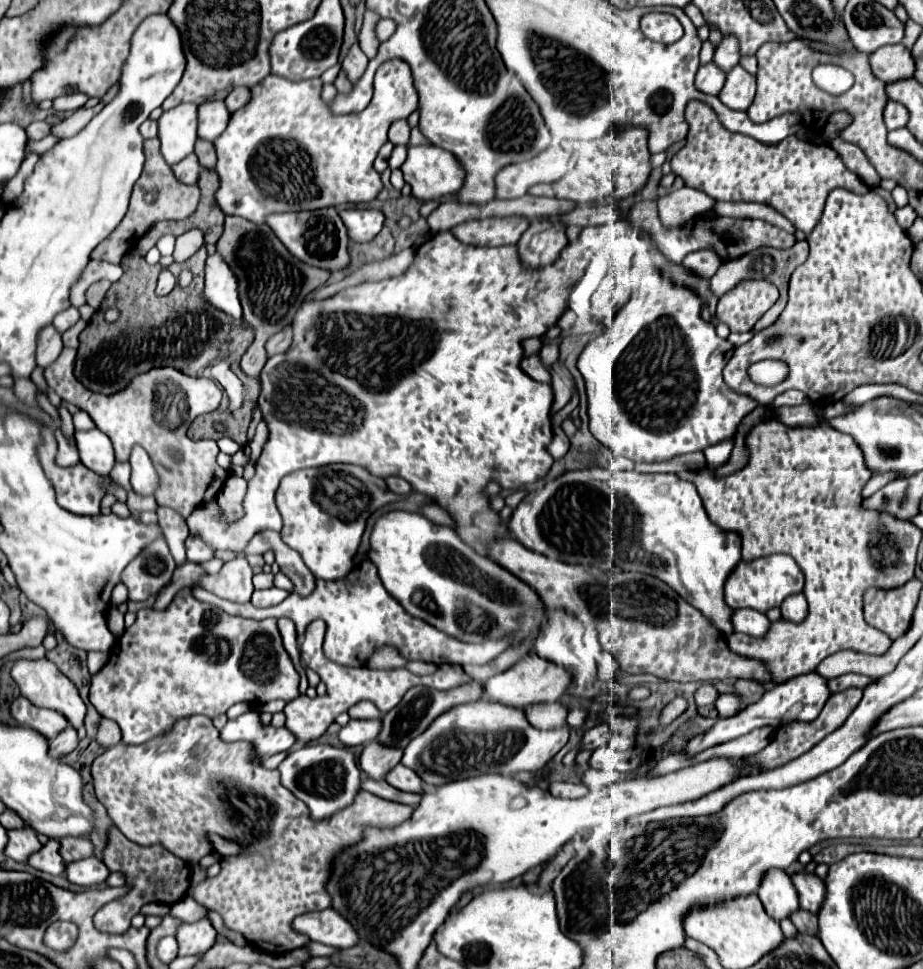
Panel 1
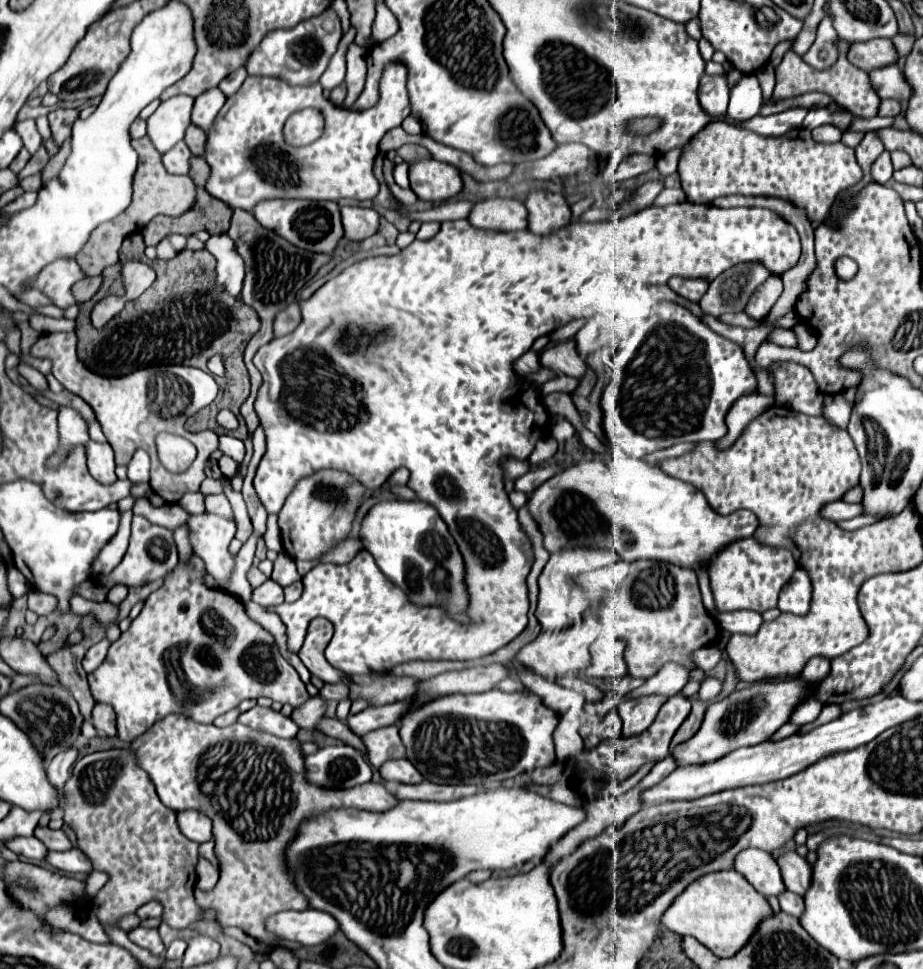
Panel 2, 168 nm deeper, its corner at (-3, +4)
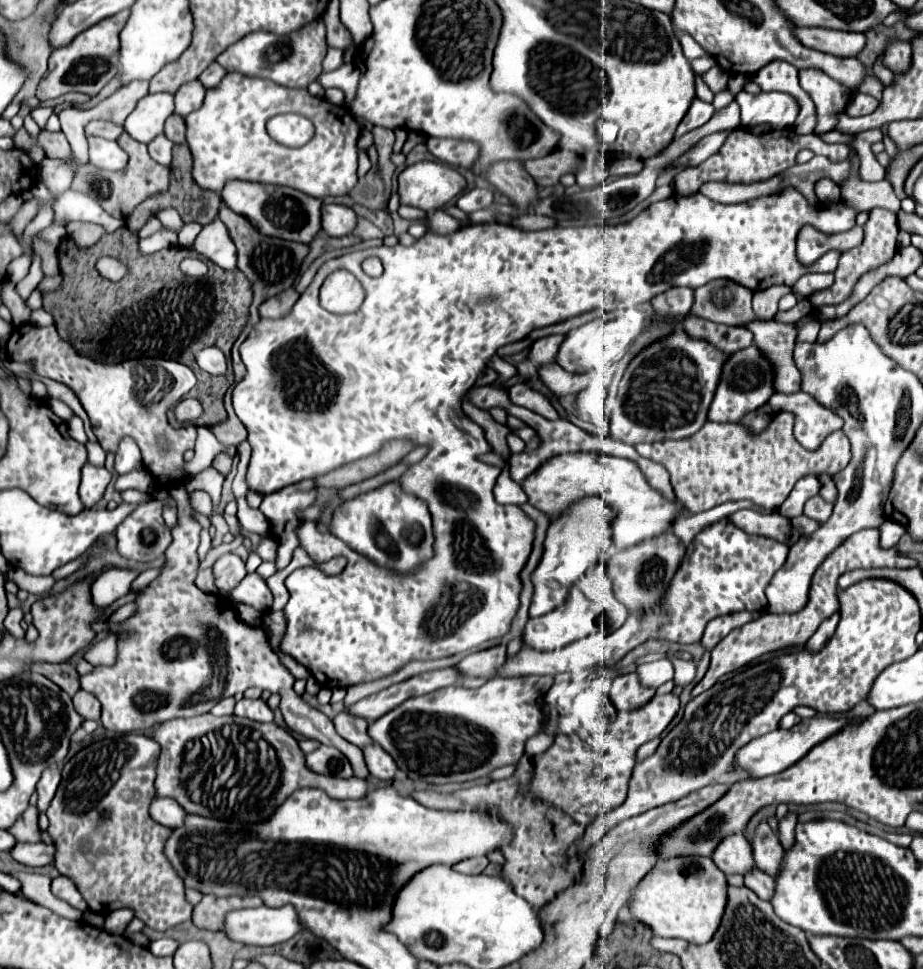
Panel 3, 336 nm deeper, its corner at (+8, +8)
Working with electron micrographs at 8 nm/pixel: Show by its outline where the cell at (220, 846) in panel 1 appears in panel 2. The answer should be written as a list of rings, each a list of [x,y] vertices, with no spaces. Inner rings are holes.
[[[180,811],[178,827],[190,841],[206,843],[212,839],[212,823],[200,811]]]

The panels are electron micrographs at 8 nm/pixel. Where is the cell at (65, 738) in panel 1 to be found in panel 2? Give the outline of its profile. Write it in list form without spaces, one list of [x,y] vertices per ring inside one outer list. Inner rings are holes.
[[[68,747],[68,749],[60,751],[54,759],[48,761],[46,773],[48,773],[48,779],[54,781],[54,787],[58,787],[58,789],[64,787],[64,783],[70,775],[70,767],[74,765],[76,757],[78,757],[78,747]]]

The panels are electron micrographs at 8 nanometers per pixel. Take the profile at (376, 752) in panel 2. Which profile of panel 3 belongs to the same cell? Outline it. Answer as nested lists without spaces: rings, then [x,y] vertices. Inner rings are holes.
[[[341,711],[337,713],[333,719],[333,725],[335,725],[335,731],[349,743],[357,745],[357,747],[363,747],[363,745],[369,745],[373,743],[371,737],[367,735],[367,727],[369,723],[363,719],[363,717],[355,717],[355,715],[349,715],[347,711]]]

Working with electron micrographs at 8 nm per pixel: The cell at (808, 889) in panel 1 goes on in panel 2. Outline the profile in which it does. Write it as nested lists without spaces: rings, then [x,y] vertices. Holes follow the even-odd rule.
[[[790,851],[790,853],[784,853],[782,857],[778,857],[778,865],[782,869],[786,889],[796,895],[806,895],[812,885],[810,863],[804,857],[800,857],[798,853]]]

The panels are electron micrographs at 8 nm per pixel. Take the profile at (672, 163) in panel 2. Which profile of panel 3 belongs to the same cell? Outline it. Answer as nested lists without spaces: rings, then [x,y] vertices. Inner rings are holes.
[[[695,99],[693,105],[691,105],[691,109],[689,109],[689,113],[681,121],[681,125],[677,127],[677,135],[681,137],[681,135],[685,135],[685,133],[689,133],[689,131],[693,131],[693,129],[697,129],[701,125],[705,125],[713,117],[713,111],[715,111],[713,105],[703,103],[701,99]]]

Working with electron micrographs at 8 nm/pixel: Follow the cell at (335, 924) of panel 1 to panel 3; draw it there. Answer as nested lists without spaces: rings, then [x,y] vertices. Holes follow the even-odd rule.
[[[255,907],[255,909],[237,909],[225,915],[223,933],[231,941],[243,945],[277,945],[289,941],[295,933],[301,931],[295,909],[287,907]]]

